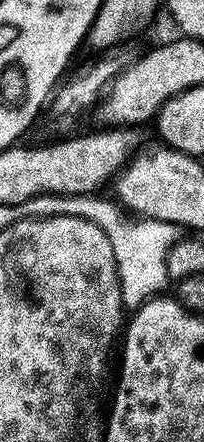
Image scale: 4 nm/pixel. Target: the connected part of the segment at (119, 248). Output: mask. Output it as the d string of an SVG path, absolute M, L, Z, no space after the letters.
M49 194L35 195L24 204L27 212L38 217L48 215L71 215L81 219L90 219L103 231L112 245L114 260L118 266L118 282L122 285L123 308L133 309L139 306L151 295L159 294L162 287L168 283L166 274L166 258L170 252L170 246L180 238L180 228L177 223L160 221L159 219L135 218L135 223L130 223L131 216L121 206L113 202L105 203L97 199L97 194L66 195Z

